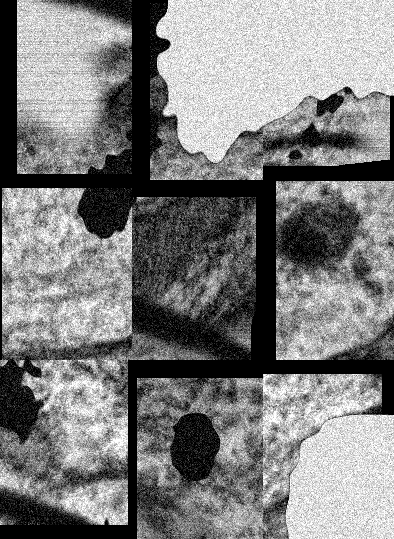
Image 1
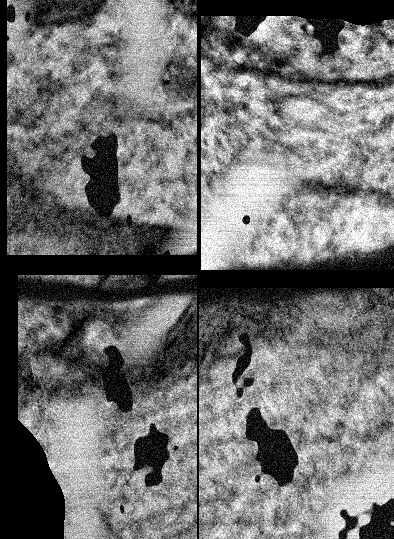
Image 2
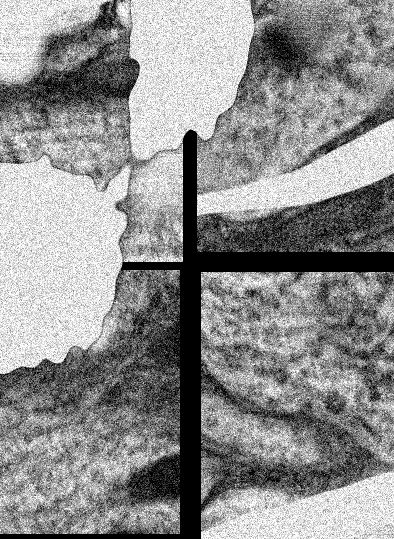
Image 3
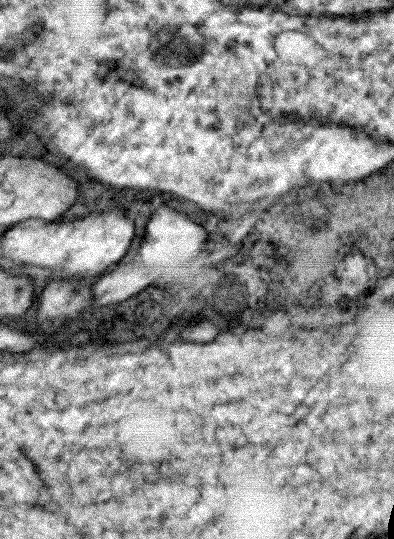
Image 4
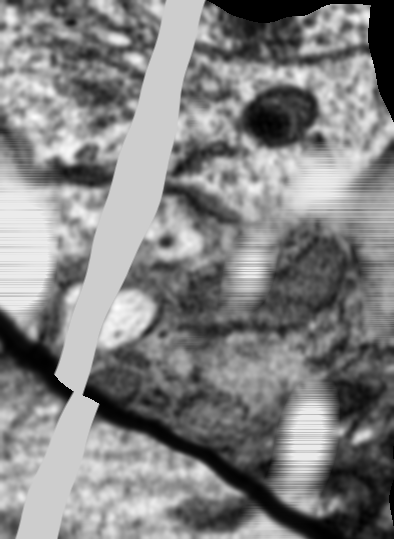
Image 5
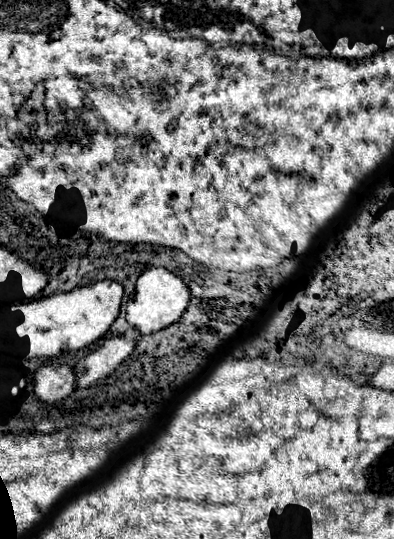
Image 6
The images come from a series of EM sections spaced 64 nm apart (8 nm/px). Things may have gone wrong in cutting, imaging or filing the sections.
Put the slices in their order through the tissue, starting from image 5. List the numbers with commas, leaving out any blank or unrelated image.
5, 1, 3, 6, 2, 4

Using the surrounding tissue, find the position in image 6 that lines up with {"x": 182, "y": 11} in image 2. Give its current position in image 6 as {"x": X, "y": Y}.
{"x": 161, "y": 28}

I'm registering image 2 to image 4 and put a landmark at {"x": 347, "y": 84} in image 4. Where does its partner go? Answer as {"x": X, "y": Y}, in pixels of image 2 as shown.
{"x": 373, "y": 149}

